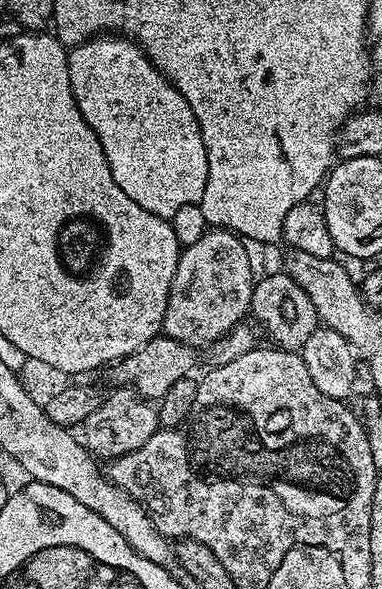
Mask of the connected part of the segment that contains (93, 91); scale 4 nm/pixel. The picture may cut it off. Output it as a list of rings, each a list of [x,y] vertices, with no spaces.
[[[98,35],[91,40],[87,40],[77,46],[72,46],[68,50],[68,74],[71,80],[72,94],[75,95],[76,106],[79,107],[80,114],[83,115],[84,121],[88,124],[96,137],[99,139],[100,146],[103,147],[103,153],[107,158],[108,166],[111,168],[112,178],[115,179],[116,185],[129,199],[132,199],[143,207],[149,214],[155,214],[156,217],[165,220],[172,220],[173,216],[181,212],[183,209],[193,205],[200,204],[203,197],[203,191],[206,190],[207,183],[207,153],[203,147],[202,132],[199,131],[198,120],[191,111],[190,104],[183,95],[179,94],[166,77],[158,71],[151,63],[150,59],[143,50],[129,38],[123,35]]]

